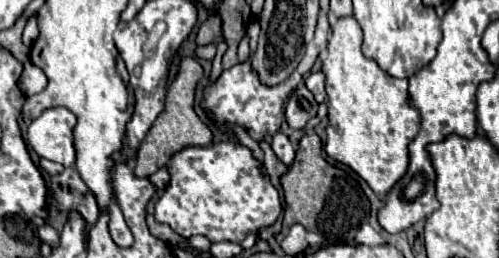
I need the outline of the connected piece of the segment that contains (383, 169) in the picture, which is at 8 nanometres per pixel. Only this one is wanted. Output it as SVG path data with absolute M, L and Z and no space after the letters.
M340 17L332 23L332 33L328 39L326 55L322 55L322 73L326 77L326 95L328 95L328 139L326 153L352 167L382 199L386 191L406 173L408 167L408 143L420 131L420 113L408 103L408 79L396 79L384 69L378 67L374 59L362 55L362 29L354 17Z

